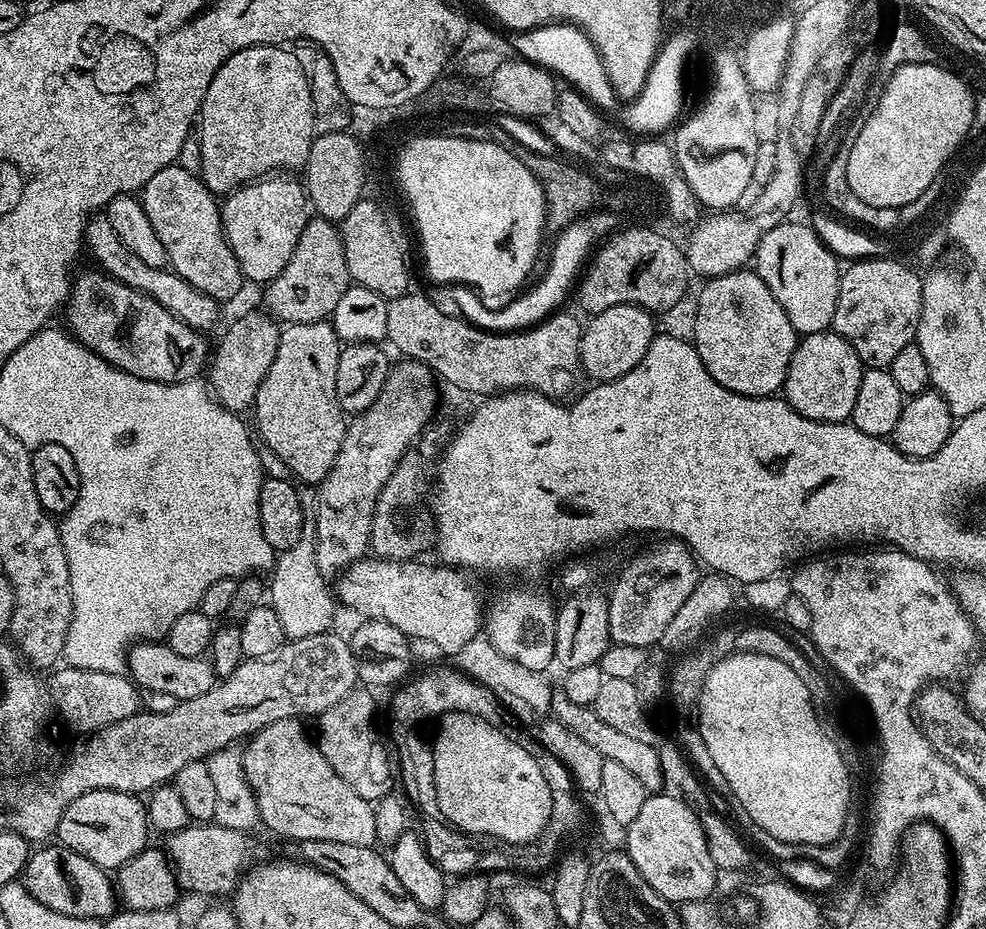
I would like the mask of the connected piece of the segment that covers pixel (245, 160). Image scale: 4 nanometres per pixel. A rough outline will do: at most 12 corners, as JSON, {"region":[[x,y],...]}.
{"region":[[243,48],[200,107],[200,179],[300,170],[316,131],[295,51]]}

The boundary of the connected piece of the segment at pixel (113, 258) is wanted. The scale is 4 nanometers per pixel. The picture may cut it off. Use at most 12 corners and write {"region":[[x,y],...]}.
{"region":[[108,219],[84,244],[99,271],[208,334],[221,305],[167,267],[146,266]]}

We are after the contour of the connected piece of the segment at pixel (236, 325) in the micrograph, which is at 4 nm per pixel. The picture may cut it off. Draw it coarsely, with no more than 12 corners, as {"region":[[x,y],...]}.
{"region":[[242,313],[206,368],[214,399],[237,414],[255,405],[281,325]]}

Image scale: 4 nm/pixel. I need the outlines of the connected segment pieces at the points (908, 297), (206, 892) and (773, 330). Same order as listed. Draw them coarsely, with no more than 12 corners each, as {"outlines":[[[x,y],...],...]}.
{"outlines":[[[885,258],[840,273],[831,331],[865,368],[913,343],[921,273]],[[196,822],[167,837],[181,887],[235,893],[253,867],[247,831]],[[755,270],[705,279],[691,339],[714,382],[776,396],[798,334]]]}

